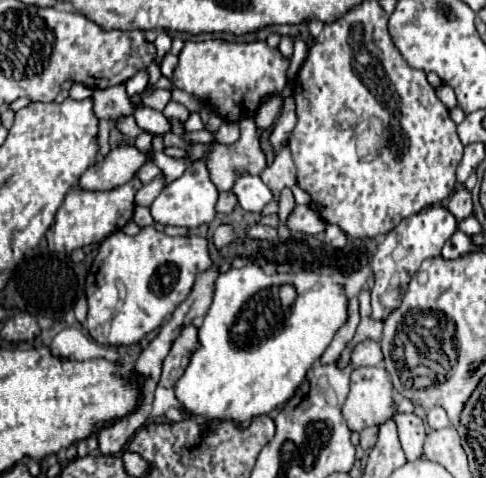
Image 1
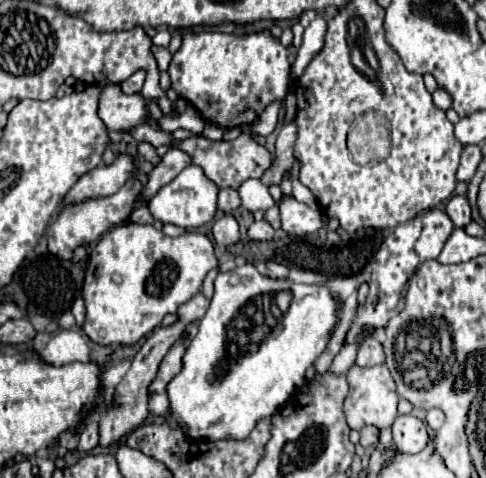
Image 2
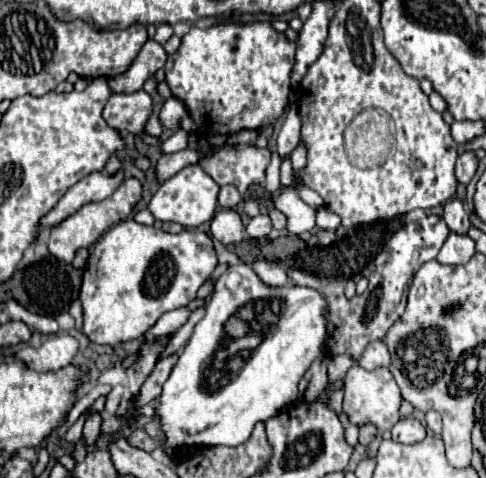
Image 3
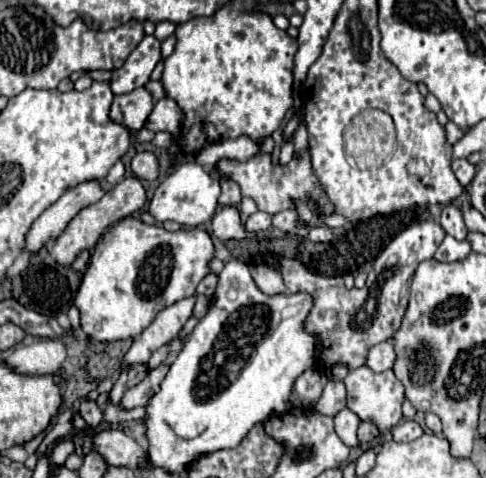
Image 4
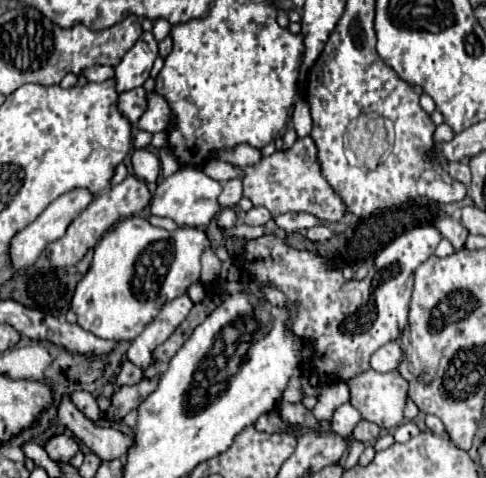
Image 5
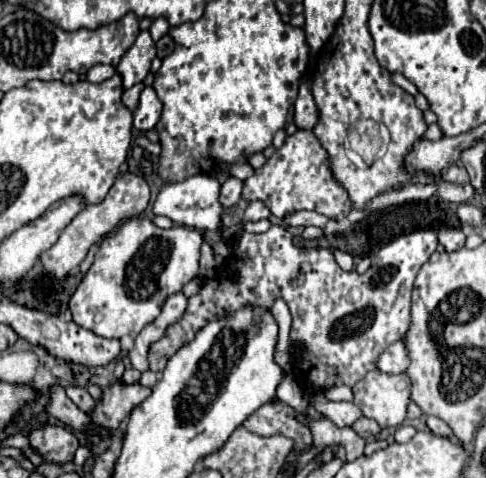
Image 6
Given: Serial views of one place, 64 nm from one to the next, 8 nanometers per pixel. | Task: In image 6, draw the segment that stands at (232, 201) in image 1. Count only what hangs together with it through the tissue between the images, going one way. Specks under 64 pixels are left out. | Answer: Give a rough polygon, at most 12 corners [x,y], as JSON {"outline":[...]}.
{"outline":[[230,176],[222,184],[220,202],[234,206],[242,194],[242,180]]}

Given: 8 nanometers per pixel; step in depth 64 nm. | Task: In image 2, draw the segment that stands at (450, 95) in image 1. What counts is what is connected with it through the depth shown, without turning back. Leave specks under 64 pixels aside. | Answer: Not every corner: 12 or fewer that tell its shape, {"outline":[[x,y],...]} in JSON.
{"outline":[[440,88],[432,94],[432,100],[444,112],[452,106],[452,98]]}

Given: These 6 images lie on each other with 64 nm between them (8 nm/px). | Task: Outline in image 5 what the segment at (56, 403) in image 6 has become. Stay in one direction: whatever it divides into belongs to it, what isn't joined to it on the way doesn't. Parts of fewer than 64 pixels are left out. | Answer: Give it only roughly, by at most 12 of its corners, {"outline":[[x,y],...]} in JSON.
{"outline":[[68,396],[58,420],[102,460],[124,458],[132,438],[88,420]]}

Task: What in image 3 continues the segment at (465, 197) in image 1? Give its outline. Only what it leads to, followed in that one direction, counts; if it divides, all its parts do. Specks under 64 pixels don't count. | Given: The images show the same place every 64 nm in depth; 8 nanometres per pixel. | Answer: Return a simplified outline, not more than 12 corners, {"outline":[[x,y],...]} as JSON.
{"outline":[[458,198],[446,202],[442,220],[450,232],[466,234],[468,212]]}

